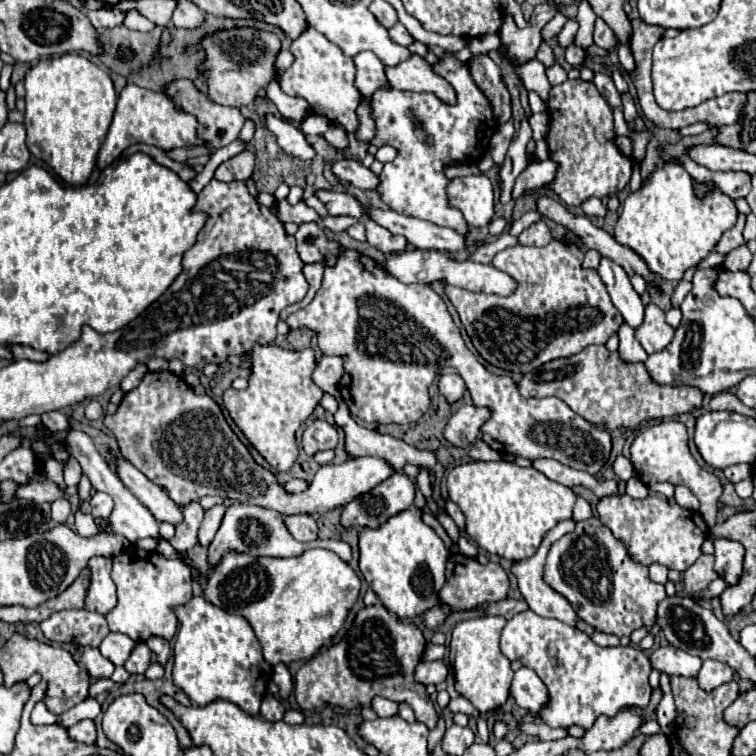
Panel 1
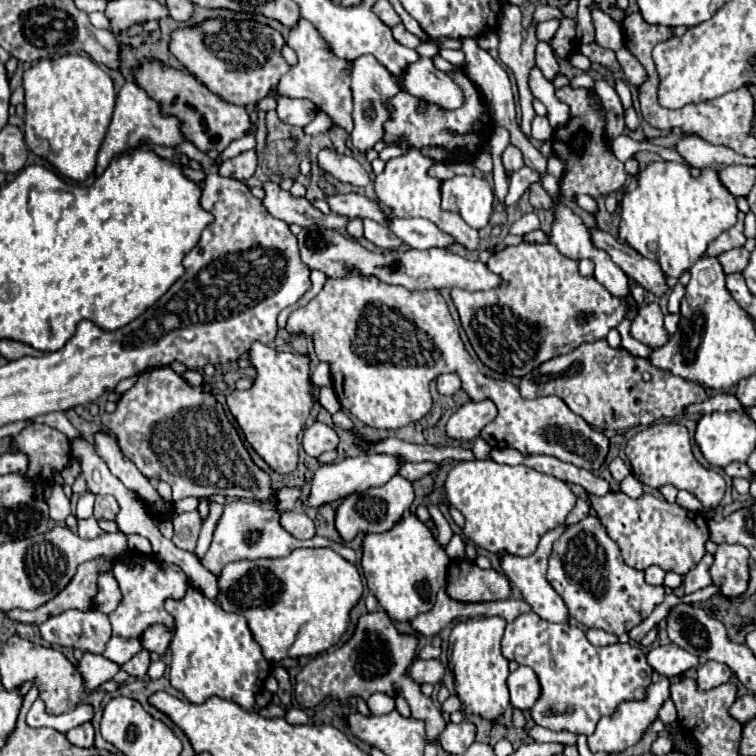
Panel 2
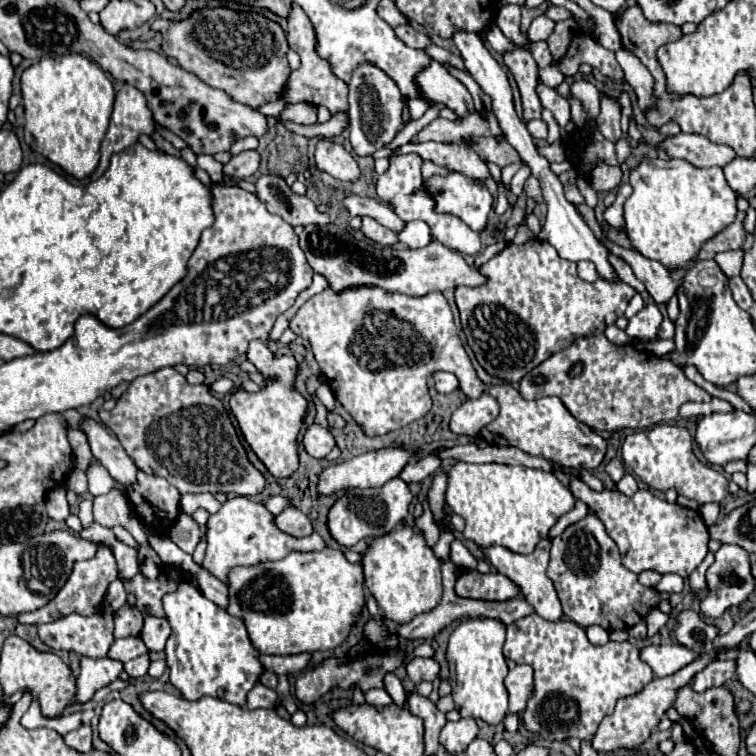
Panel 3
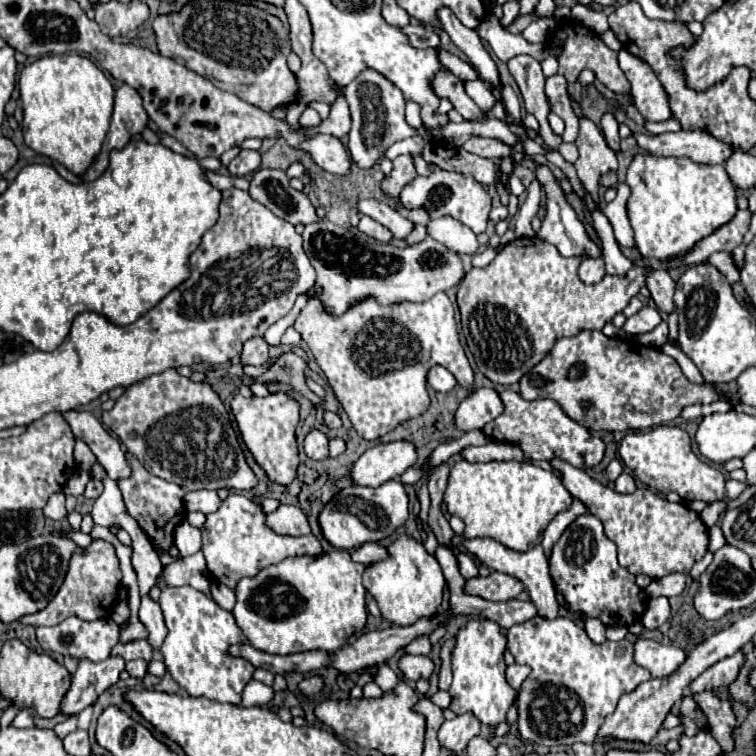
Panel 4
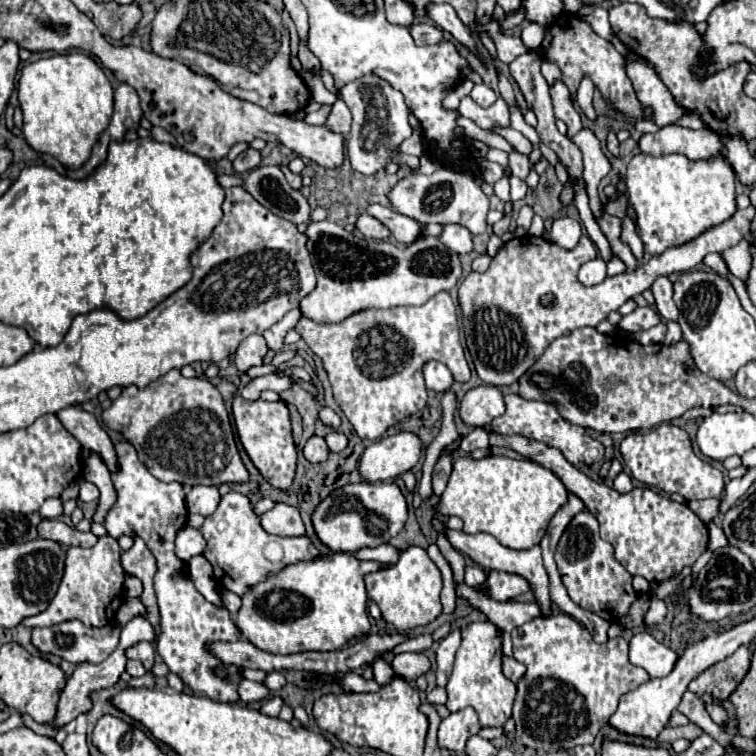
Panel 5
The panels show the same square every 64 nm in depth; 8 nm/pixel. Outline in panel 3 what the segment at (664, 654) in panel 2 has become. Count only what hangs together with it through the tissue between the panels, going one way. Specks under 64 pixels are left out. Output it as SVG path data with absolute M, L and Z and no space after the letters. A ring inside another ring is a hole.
M668 644L668 646L644 646L640 648L640 660L644 660L654 676L662 678L662 676L670 676L674 672L678 672L680 668L684 668L686 664L690 664L694 660L694 654L680 646L680 644Z

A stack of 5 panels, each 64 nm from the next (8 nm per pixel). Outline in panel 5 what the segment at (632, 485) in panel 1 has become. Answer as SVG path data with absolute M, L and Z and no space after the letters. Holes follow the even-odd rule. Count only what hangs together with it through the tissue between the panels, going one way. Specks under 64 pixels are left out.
M620 472L616 478L614 478L614 490L618 492L630 492L634 486L632 486L632 478L626 474L626 472Z

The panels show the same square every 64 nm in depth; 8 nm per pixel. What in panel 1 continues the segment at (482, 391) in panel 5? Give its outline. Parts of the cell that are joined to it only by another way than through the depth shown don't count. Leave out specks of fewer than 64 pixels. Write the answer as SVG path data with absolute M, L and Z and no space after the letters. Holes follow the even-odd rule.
M474 404L462 406L450 416L444 428L444 438L458 448L474 444L480 434L480 426L490 418L490 414L490 408L476 408Z

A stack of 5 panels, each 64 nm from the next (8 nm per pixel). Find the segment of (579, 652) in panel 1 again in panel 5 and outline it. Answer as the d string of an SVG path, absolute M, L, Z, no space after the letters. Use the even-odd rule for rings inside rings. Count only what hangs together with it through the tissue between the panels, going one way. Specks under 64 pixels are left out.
M568 614L538 616L528 624L512 630L514 658L526 664L526 674L518 680L518 694L514 698L512 718L516 724L516 742L536 752L570 750L582 744L592 744L598 730L610 720L618 708L622 694L648 682L644 668L632 666L628 660L628 642L624 638L612 638L606 644L594 642L592 634Z

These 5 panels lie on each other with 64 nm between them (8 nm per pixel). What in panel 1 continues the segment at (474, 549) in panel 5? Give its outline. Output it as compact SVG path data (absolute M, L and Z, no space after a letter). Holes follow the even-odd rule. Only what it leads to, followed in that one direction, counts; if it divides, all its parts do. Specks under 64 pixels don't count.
M564 520L564 522L556 524L556 528L552 528L552 530L544 536L544 540L542 540L538 552L536 552L532 558L516 560L516 562L512 562L512 568L510 568L510 570L514 572L514 576L516 576L516 580L518 580L518 588L520 588L522 596L524 596L526 604L530 606L530 610L536 612L536 614L540 614L540 616L544 616L544 618L556 618L556 620L560 620L560 622L564 622L564 624L568 624L568 626L576 626L578 616L576 616L574 608L568 604L568 600L564 600L564 596L560 596L556 590L552 590L552 588L542 580L542 574L544 574L544 562L546 562L548 548L550 548L558 538L562 538L564 534L568 534L568 532L572 532L572 530L574 530L574 520Z

